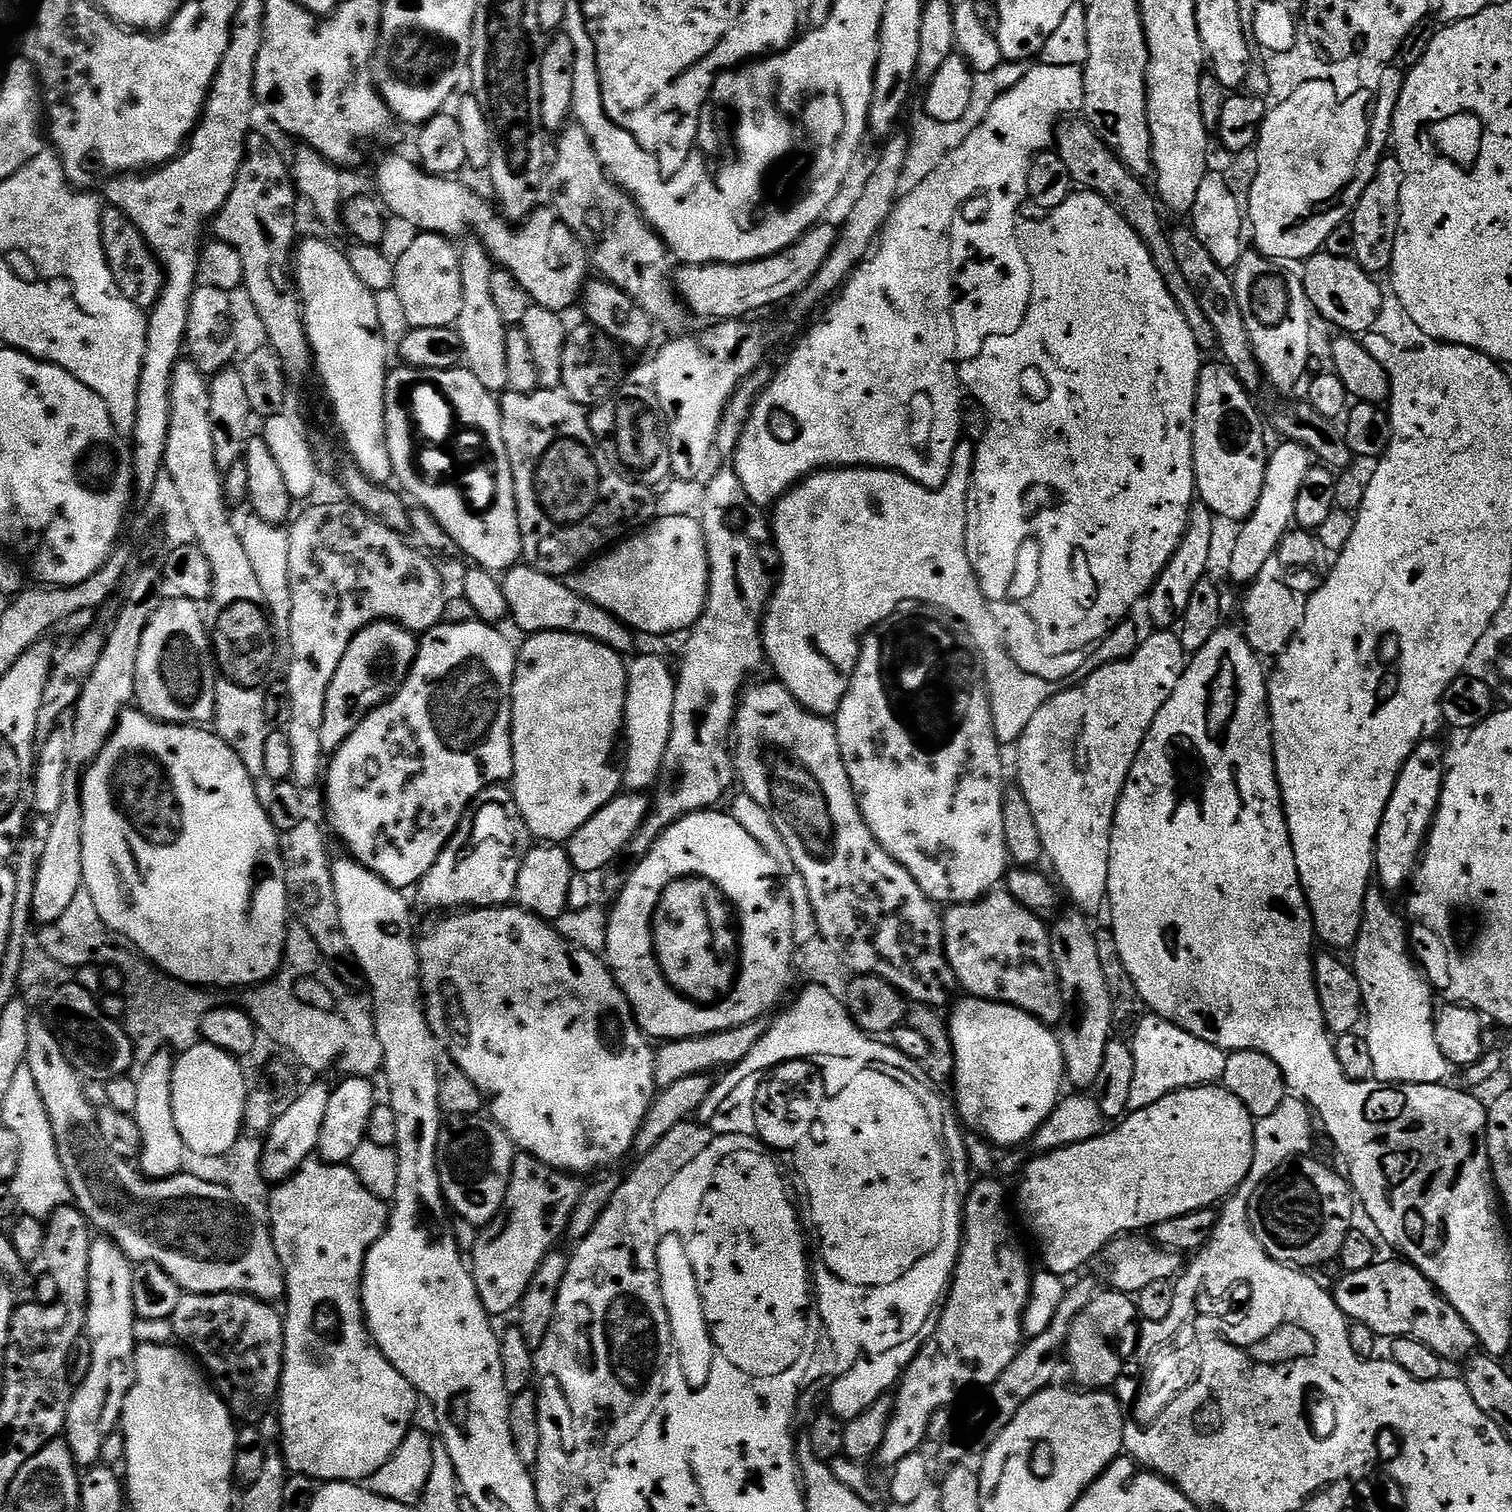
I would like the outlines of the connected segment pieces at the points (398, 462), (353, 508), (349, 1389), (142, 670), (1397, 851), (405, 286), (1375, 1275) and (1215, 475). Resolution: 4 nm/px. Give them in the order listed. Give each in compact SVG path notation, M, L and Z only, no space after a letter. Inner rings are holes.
M464 366L444 370L399 367L393 367L389 371L386 382L386 442L390 450L393 477L398 481L398 484L400 480L401 486L399 485L399 487L413 501L416 499L415 503L419 507L426 509L430 514L434 514L434 518L442 526L442 530L446 530L446 534L450 534L450 538L454 538L454 542L458 542L461 553L465 557L468 555L472 559L473 565L487 568L493 574L507 573L509 568L517 567L522 556L522 549L520 547L520 523L516 509L514 474L510 466L510 458L506 454L506 442L502 442L502 414L500 413L499 399L493 392L486 390L486 386L482 386L482 382L478 382L478 378L474 378L474 374Z
M313 503L308 506L313 506L313 508L306 509L301 516L299 513L287 529L288 541L290 542L290 586L288 587L290 590L290 630L286 633L286 640L288 640L286 644L290 649L290 659L286 665L286 671L288 671L286 683L289 686L290 702L293 703L293 713L286 731L290 738L290 750L294 753L294 766L290 780L301 790L308 790L308 788L314 787L316 783L319 785L322 780L322 773L326 768L326 754L322 750L322 714L326 710L326 690L330 690L330 682L334 682L334 674L338 674L338 662L342 662L342 654L346 654L350 642L354 642L354 638L366 626L376 624L380 620L391 620L393 624L401 624L403 628L407 628L413 634L426 634L431 628L435 628L444 620L446 591L444 592L444 580L440 577L439 570L435 568L437 565L419 547L413 546L411 543L408 545L404 541L407 539L401 533L382 526L382 522L378 522L373 516L366 514L357 504L343 503Z
M309 1162L289 1179L277 1183L272 1192L272 1224L270 1231L272 1241L278 1250L278 1258L284 1267L284 1286L288 1312L284 1316L284 1372L280 1376L278 1408L280 1404L280 1436L284 1439L282 1457L289 1473L300 1473L309 1476L316 1482L367 1482L386 1462L398 1446L413 1431L412 1419L416 1416L416 1387L401 1374L380 1352L380 1347L372 1341L372 1333L368 1330L368 1322L364 1318L362 1303L362 1277L364 1274L364 1257L369 1248L373 1248L376 1240L388 1227L390 1208L383 1200L379 1200L352 1172L351 1167L342 1164L326 1164Z
M183 598L165 599L153 612L142 636L136 667L136 700L139 711L165 724L208 726L216 718L216 665L210 647L206 620L200 617L201 605Z
M1429 738L1421 739L1410 758L1402 766L1396 779L1394 794L1386 806L1386 814L1376 835L1375 875L1389 893L1395 894L1400 887L1409 883L1428 839L1436 807L1440 805L1440 790L1444 787L1446 752ZM1381 880L1381 881L1380 881Z
M420 232L413 236L416 237L409 242L408 249L394 260L395 303L404 311L412 328L451 328L462 310L462 274L457 245L452 245L455 243L449 237L433 232Z
M1403 1259L1384 1260L1366 1270L1344 1272L1334 1287L1336 1304L1349 1321L1365 1324L1377 1337L1408 1337L1424 1343L1444 1362L1463 1361L1477 1351L1478 1341L1470 1326L1450 1306L1445 1296L1436 1291L1436 1285Z
M1205 363L1201 367L1192 427L1197 495L1213 515L1235 522L1247 520L1257 508L1268 465L1262 420L1251 398L1249 390L1225 363Z

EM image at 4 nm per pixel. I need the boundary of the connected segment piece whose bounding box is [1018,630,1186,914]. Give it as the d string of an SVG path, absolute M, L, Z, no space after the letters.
M1156 630L1153 633L1153 636L1148 636L1145 640L1143 637L1137 643L1136 650L1131 656L1122 660L1114 660L1111 664L1103 664L1083 677L1082 682L1075 686L1065 687L1053 694L1042 706L1042 710L1038 710L1038 714L1034 714L1034 718L1030 718L1030 726L1026 726L1022 738L1018 741L1018 749L1020 748L1020 781L1018 781L1018 787L1020 793L1026 798L1026 802L1030 802L1030 811L1034 814L1034 822L1038 822L1038 834L1042 834L1042 846L1047 863L1052 863L1059 887L1063 889L1066 896L1066 891L1068 891L1069 898L1076 903L1073 905L1085 914L1093 914L1092 912L1098 911L1100 907L1102 909L1105 907L1108 898L1108 875L1110 874L1110 834L1112 833L1116 807L1121 794L1124 793L1126 778L1134 766L1134 758L1154 722L1154 718L1158 718L1162 706L1166 706L1170 694L1174 694L1186 667L1186 653L1179 635L1172 630Z

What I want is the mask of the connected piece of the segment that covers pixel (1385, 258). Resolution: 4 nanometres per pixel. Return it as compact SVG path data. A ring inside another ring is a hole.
M1385 155L1376 168L1370 186L1366 186L1350 215L1350 223L1354 230L1353 257L1356 263L1373 274L1387 273L1392 267L1394 238L1400 221L1400 191L1404 181L1404 169L1405 165L1399 155Z

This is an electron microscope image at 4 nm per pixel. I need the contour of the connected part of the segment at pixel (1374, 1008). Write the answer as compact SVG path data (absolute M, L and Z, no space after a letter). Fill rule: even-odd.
M1369 887L1362 906L1360 933L1350 952L1352 955L1350 967L1352 973L1358 978L1358 986L1364 995L1363 1011L1366 1013L1366 1024L1368 1020L1366 1039L1370 1046L1370 1054L1374 1058L1375 1071L1378 1076L1380 1072L1379 1079L1381 1081L1384 1079L1385 1085L1412 1084L1412 1072L1416 1072L1416 1076L1424 1076L1424 1084L1438 1084L1449 1079L1447 1076L1450 1065L1433 1035L1434 1008L1428 1005L1433 993L1430 991L1430 984L1425 973L1421 971L1414 959L1414 952L1410 947L1409 929L1404 929L1403 918L1392 909L1392 904L1388 899L1390 899L1389 893L1383 887ZM1420 1036L1428 1036L1424 1040L1424 1044L1428 1048L1416 1048L1420 1044ZM1413 1058L1424 1060L1424 1072L1420 1072L1420 1064L1416 1064L1416 1068L1412 1068L1412 1064L1408 1064L1408 1060Z

